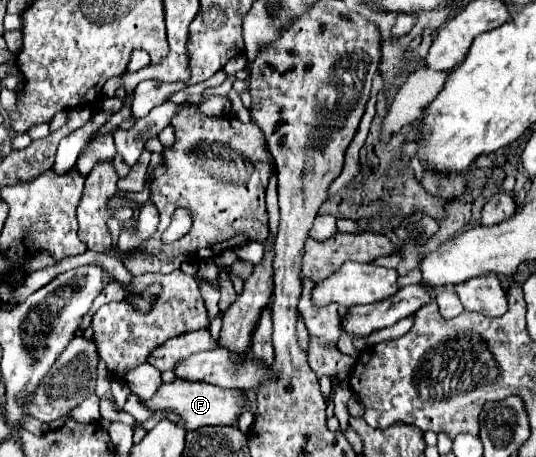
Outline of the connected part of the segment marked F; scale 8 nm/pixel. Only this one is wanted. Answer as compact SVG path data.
M174 380L170 384L162 384L156 396L144 402L150 410L176 410L180 418L186 422L186 430L196 430L202 426L236 426L240 414L248 406L248 396L244 390L226 390L208 382L190 382L190 380Z

